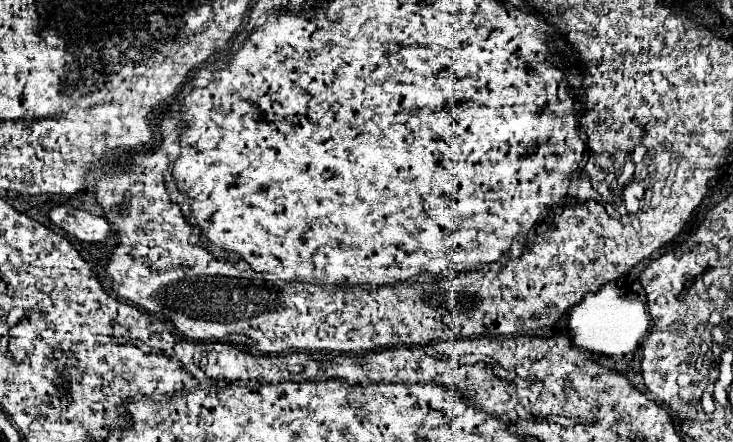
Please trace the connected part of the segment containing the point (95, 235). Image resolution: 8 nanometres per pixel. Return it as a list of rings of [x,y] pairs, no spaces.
[[[70,205],[52,207],[48,211],[48,217],[50,217],[50,221],[54,225],[58,225],[68,235],[72,235],[72,237],[76,237],[80,241],[88,241],[88,243],[104,241],[108,235],[114,233],[110,223],[104,221],[104,217],[90,215],[86,211],[74,209]]]

